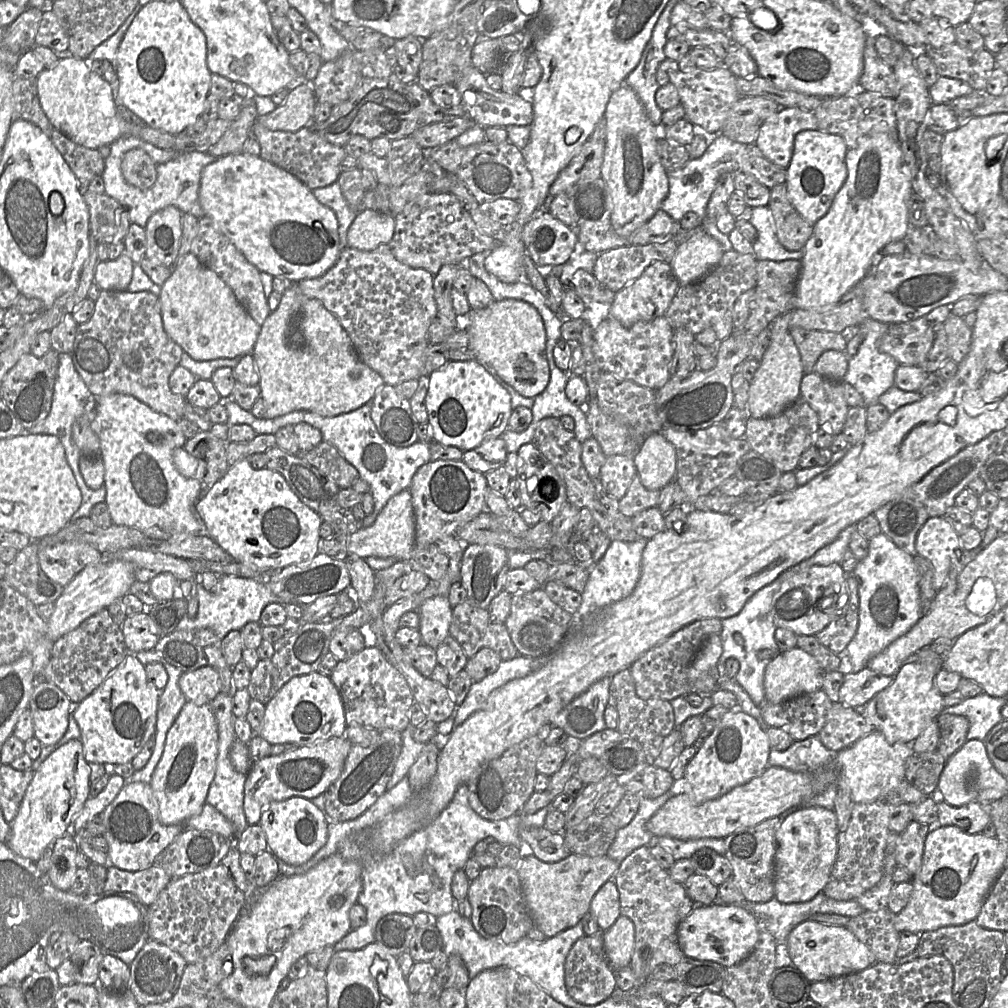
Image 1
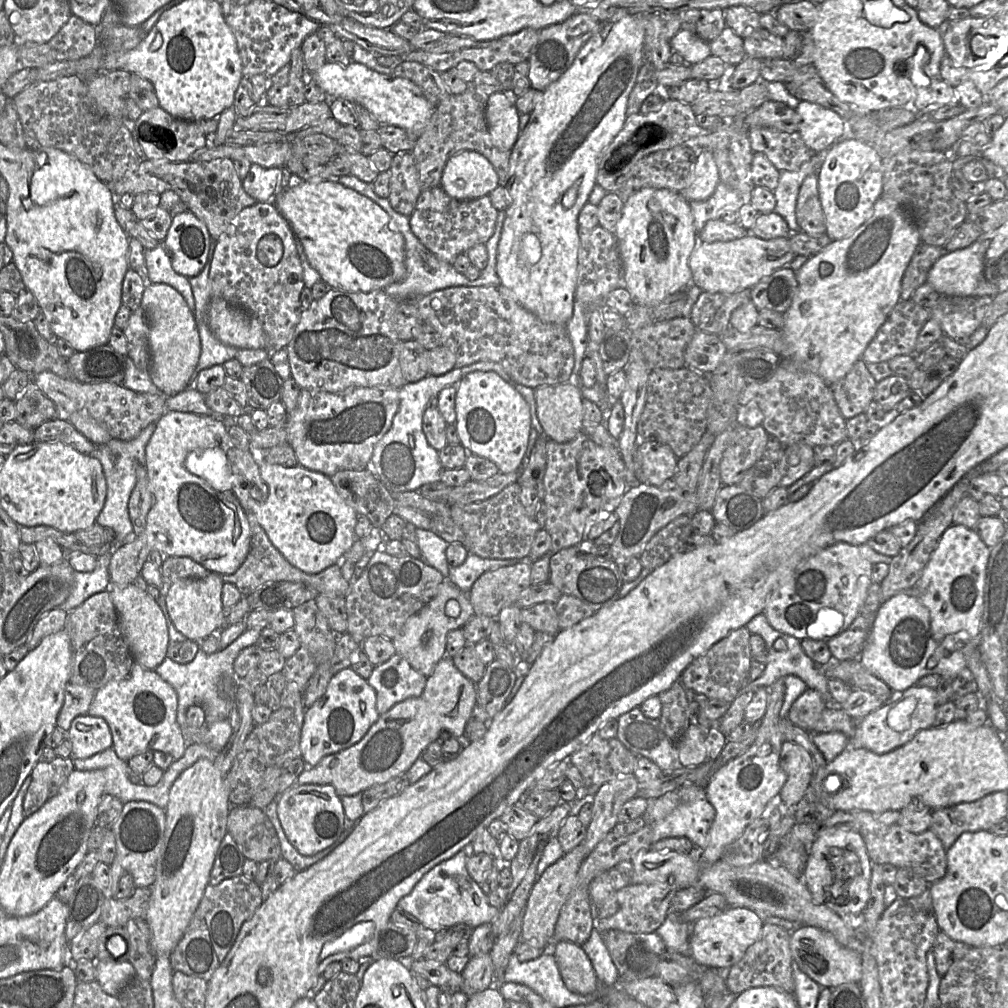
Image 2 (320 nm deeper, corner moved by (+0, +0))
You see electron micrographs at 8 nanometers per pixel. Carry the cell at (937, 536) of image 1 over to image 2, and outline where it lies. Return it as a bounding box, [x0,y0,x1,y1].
[914,524,994,714]

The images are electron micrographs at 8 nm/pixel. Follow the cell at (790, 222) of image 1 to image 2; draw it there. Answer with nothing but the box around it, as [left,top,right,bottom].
[795,174,825,236]

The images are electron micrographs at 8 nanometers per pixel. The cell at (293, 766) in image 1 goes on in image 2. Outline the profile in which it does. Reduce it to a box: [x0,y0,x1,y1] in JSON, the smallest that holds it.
[295,655,476,797]

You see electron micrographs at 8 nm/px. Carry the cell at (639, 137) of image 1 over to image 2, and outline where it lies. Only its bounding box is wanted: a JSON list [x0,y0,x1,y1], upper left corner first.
[614,189,696,304]

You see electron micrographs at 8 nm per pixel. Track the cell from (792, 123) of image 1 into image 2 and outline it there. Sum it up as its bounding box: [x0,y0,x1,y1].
[795,102,846,154]

